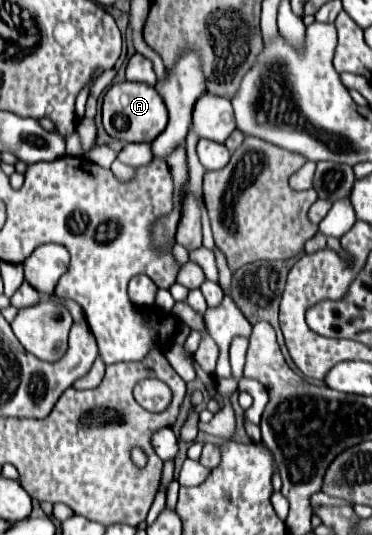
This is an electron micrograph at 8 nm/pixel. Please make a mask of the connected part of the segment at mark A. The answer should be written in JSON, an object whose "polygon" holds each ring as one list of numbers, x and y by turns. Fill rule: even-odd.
{"polygon":[[120,82,106,92,102,118,104,130,112,138,124,142,152,142,168,124,168,108,164,108,164,98,154,86,142,82]]}

